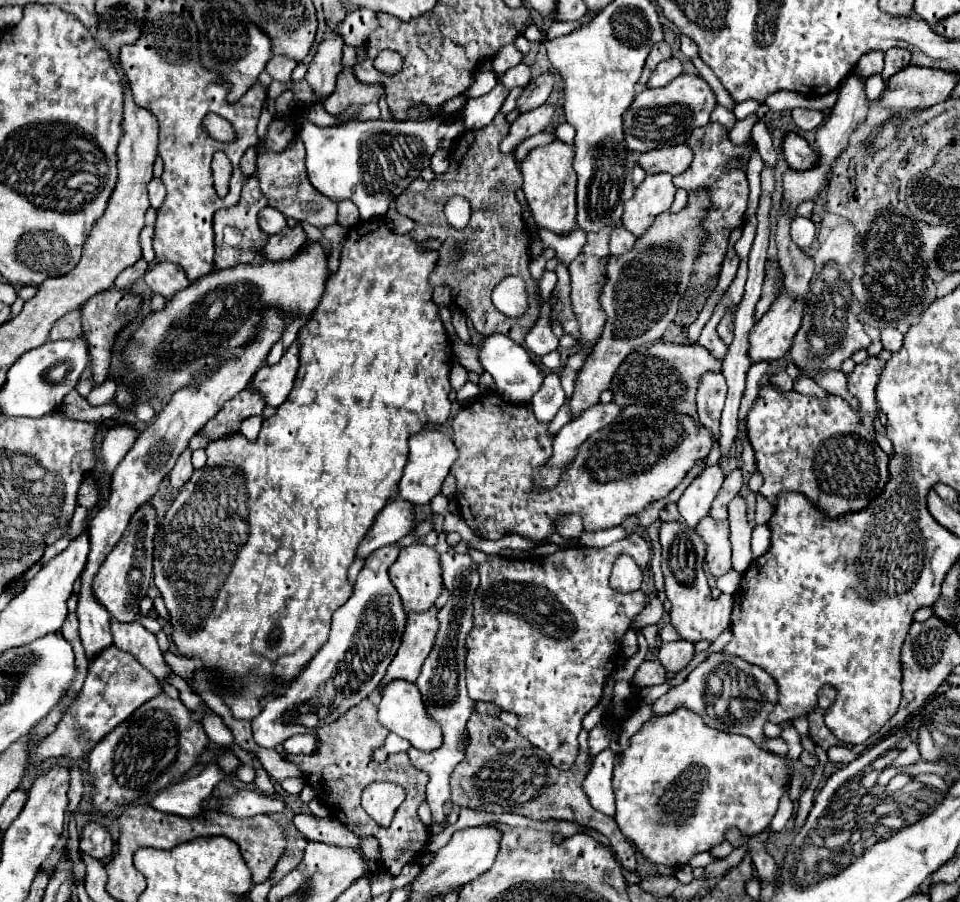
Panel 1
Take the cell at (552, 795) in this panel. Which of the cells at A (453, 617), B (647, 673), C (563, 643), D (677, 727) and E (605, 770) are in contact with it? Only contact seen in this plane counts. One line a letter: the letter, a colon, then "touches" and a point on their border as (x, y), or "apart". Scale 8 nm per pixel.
A: touches (466, 756)
B: apart
C: touches (548, 755)
D: touches (624, 835)
E: touches (588, 797)

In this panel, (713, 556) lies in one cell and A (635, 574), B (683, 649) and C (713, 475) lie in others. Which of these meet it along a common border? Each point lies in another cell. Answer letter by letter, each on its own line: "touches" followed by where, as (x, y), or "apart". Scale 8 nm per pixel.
A: apart
B: apart
C: touches (701, 520)

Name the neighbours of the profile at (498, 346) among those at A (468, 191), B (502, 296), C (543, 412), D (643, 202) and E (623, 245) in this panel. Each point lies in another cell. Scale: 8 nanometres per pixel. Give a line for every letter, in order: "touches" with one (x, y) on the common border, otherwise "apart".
A: touches (506, 336)
B: apart
C: touches (539, 388)
D: apart
E: apart

